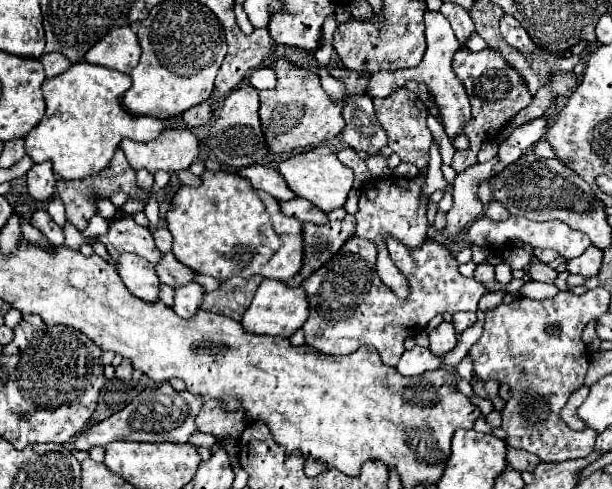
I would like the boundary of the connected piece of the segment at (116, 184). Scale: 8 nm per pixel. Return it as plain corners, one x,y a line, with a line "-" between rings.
117,148
115,156
111,158
109,166
105,170
101,170
99,174
95,176
89,176
89,178
81,178
81,180
63,180
59,178
57,180
57,192
59,192
59,198
63,200
65,204
65,210
67,210
67,222
71,222
77,230
85,230
89,220
97,214
97,202
103,200
103,198
109,198
107,192
127,192
129,198
139,198
141,202
149,202
151,198
151,192
141,192
137,190
137,184
135,184
135,170
129,166
125,154
121,148

